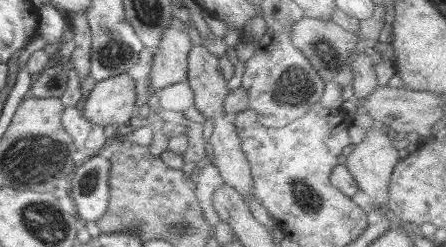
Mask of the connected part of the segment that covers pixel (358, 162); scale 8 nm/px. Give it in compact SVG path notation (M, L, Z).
M377 125L376 128L369 130L366 137L360 143L355 144L355 148L347 157L348 160L344 165L351 172L359 189L368 195L370 205L386 211L390 177L400 158L399 150L387 137L385 128Z

